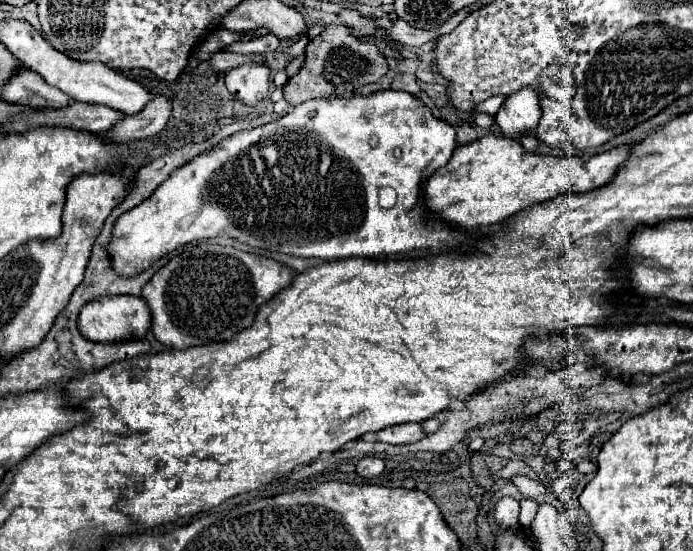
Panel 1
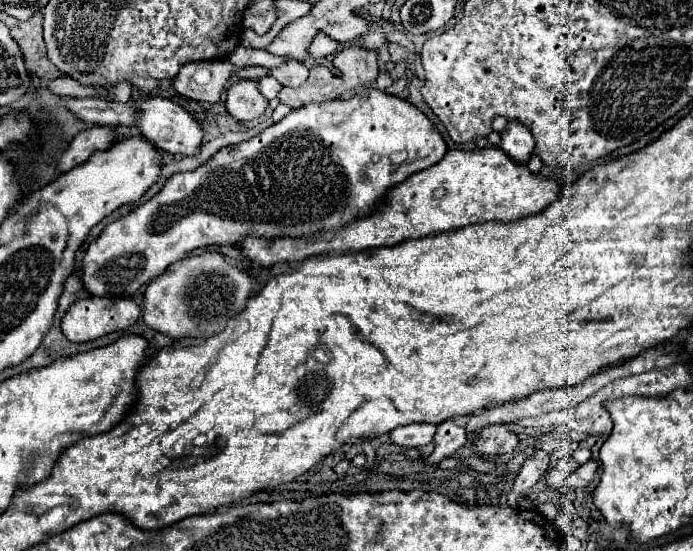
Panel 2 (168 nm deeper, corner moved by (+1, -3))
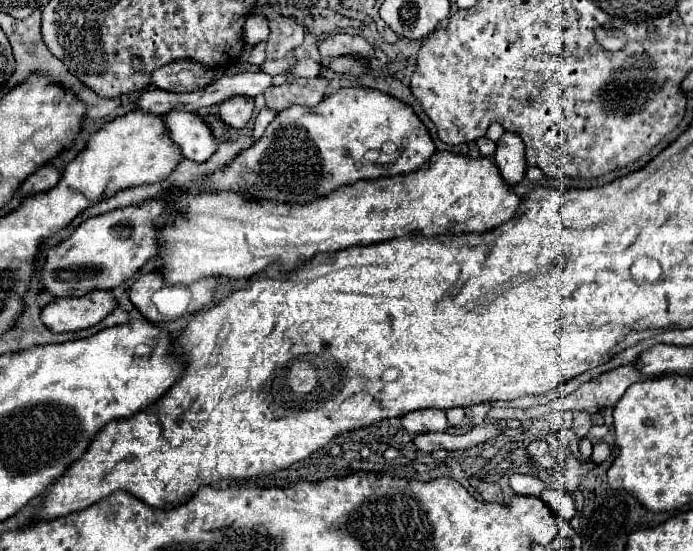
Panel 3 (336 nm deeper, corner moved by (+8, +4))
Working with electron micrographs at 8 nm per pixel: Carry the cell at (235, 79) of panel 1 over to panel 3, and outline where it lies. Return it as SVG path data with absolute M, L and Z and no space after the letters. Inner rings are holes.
M234 96L234 100L226 100L220 104L220 118L232 128L244 128L254 114L254 100L246 100L242 96Z

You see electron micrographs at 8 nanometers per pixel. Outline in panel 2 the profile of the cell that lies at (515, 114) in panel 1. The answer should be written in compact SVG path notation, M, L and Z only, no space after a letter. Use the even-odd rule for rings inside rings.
M511 119L507 121L507 127L505 131L501 133L501 143L499 147L515 161L521 161L521 163L527 163L529 155L533 153L533 145L535 145L535 139L533 139L533 133L529 131L527 125L523 125L521 121L517 119Z

